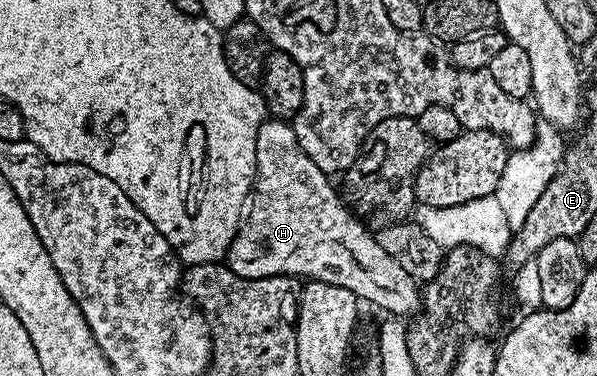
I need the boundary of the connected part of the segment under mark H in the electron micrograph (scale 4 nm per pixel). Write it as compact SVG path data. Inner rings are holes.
M275 118L265 119L256 139L256 182L236 236L226 253L229 270L242 278L266 278L290 276L311 278L350 290L361 301L369 300L382 311L396 318L412 318L422 308L422 288L416 279L400 264L390 258L376 241L375 235L340 201L336 188L331 184L329 173L318 170L310 162L310 154L302 150L298 134L291 123Z

